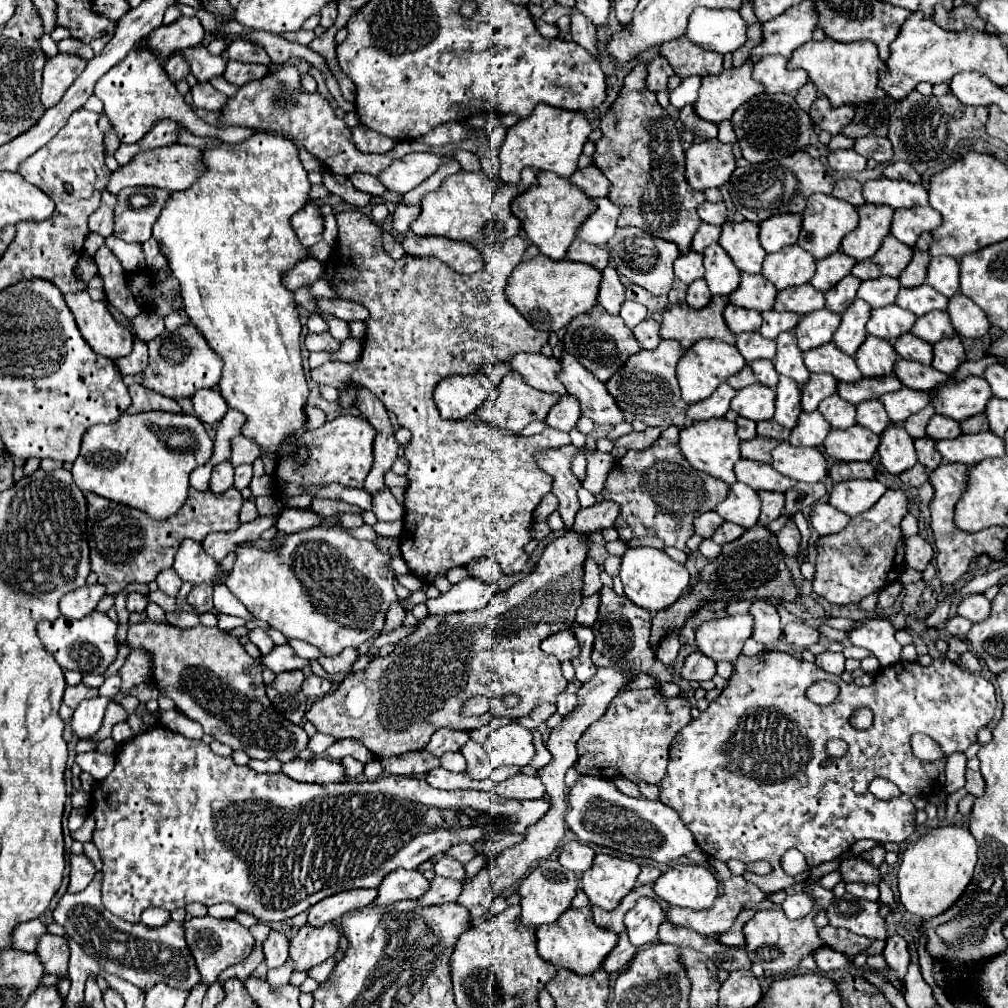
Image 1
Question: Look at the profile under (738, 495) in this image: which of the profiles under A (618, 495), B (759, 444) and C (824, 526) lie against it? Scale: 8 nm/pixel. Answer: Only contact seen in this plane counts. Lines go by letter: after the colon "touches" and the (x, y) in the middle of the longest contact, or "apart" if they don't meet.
A: touches (724, 498)
B: apart
C: apart

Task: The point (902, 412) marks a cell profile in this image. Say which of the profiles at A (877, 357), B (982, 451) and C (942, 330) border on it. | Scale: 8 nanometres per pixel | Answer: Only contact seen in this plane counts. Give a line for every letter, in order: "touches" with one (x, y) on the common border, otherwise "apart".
A: apart
B: apart
C: apart

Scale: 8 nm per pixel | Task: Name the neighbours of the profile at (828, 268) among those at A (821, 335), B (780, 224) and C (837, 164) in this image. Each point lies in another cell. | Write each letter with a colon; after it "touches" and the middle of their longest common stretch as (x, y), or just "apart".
A: apart
B: apart
C: apart

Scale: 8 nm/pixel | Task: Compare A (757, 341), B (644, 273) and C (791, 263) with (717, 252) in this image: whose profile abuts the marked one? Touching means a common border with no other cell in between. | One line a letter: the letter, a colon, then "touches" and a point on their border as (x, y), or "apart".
A: apart
B: apart
C: apart

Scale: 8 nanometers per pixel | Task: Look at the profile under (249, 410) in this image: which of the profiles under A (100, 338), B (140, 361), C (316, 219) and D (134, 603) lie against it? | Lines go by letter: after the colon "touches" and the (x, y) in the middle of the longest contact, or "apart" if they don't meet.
A: apart
B: apart
C: touches (295, 231)
D: apart

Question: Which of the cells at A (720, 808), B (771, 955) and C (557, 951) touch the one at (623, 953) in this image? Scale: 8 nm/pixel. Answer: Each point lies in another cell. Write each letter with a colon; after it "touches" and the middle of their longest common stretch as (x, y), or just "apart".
A: apart
B: apart
C: touches (610, 950)

